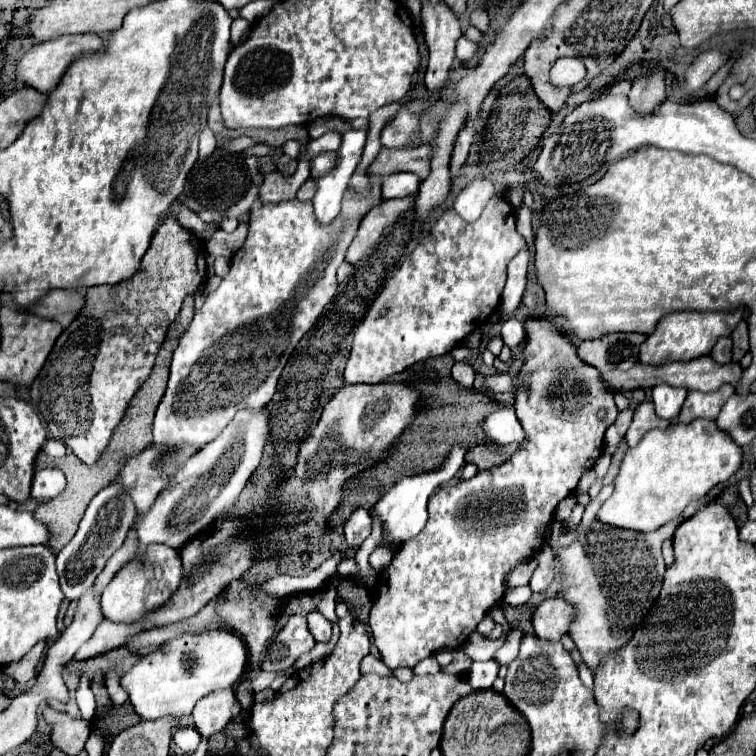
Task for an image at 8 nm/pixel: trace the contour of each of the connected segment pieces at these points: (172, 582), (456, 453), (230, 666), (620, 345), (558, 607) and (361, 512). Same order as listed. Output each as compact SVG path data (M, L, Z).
M155 545L155 549L151 549L151 561L147 561L147 565L125 563L121 571L111 579L111 583L103 589L101 597L103 615L109 621L125 625L143 621L147 613L163 607L175 595L181 581L183 581L181 555L175 553L173 549L167 549L165 545Z
M455 443L437 469L421 473L421 475L413 475L413 477L403 477L383 495L383 499L377 501L375 511L383 523L383 541L381 541L383 545L391 545L391 543L401 545L403 541L409 541L411 537L415 537L423 529L423 525L427 523L427 501L429 501L429 497L435 493L437 487L453 481L457 471L463 467L463 457L467 451L469 451L467 445Z
M207 629L203 633L181 633L157 651L141 657L123 677L121 687L129 693L135 713L145 721L167 715L189 717L199 699L213 691L235 685L247 665L245 643L227 629Z
M611 333L601 339L583 341L577 347L577 355L583 363L605 373L611 369L627 371L639 363L639 345L647 337L643 333Z
M561 597L545 599L533 613L533 629L539 639L559 641L561 635L569 631L569 621L573 617L573 607Z
M355 509L345 523L345 539L349 547L359 547L371 533L371 515L367 509Z

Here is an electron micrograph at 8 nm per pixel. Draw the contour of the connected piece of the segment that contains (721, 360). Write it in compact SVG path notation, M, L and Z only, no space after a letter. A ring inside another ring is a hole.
M729 337L719 339L719 341L715 343L715 347L711 349L709 355L711 355L711 359L713 359L715 363L719 363L719 365L729 363L729 355L731 355L731 339L729 339Z

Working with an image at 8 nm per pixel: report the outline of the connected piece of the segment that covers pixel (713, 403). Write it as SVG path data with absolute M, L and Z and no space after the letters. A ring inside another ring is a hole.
M725 383L717 391L689 391L683 409L677 417L677 423L691 423L695 419L717 419L723 403L735 395L735 387Z

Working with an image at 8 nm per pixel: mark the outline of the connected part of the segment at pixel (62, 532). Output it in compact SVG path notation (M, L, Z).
M185 297L183 301L183 307L177 315L177 319L171 323L169 331L167 331L167 337L157 353L157 361L155 361L155 367L151 371L151 375L147 377L147 381L141 385L141 389L135 393L135 397L131 399L129 403L129 409L125 413L125 417L121 419L121 423L117 425L117 429L113 431L113 437L107 445L107 449L103 451L103 455L93 463L93 465L83 465L79 461L79 457L75 457L73 453L67 453L65 457L61 459L51 459L47 457L45 453L39 453L37 461L35 461L35 467L41 469L41 467L57 467L65 473L67 477L67 487L63 489L63 493L59 493L57 497L53 497L51 501L47 503L41 503L37 509L35 509L35 517L39 517L39 521L43 521L49 529L51 529L51 549L57 553L63 545L67 545L67 541L71 541L71 537L77 533L77 527L79 527L79 521L89 505L89 501L107 485L111 485L117 475L119 475L119 469L123 467L123 461L127 461L127 457L133 457L135 453L141 453L143 449L147 449L151 445L151 421L153 421L153 415L155 415L155 409L165 393L165 387L167 387L167 377L169 377L169 365L171 365L171 355L175 351L175 345L179 343L179 337L183 335L183 329L187 329L187 325L191 323L191 317L193 317L193 297Z

